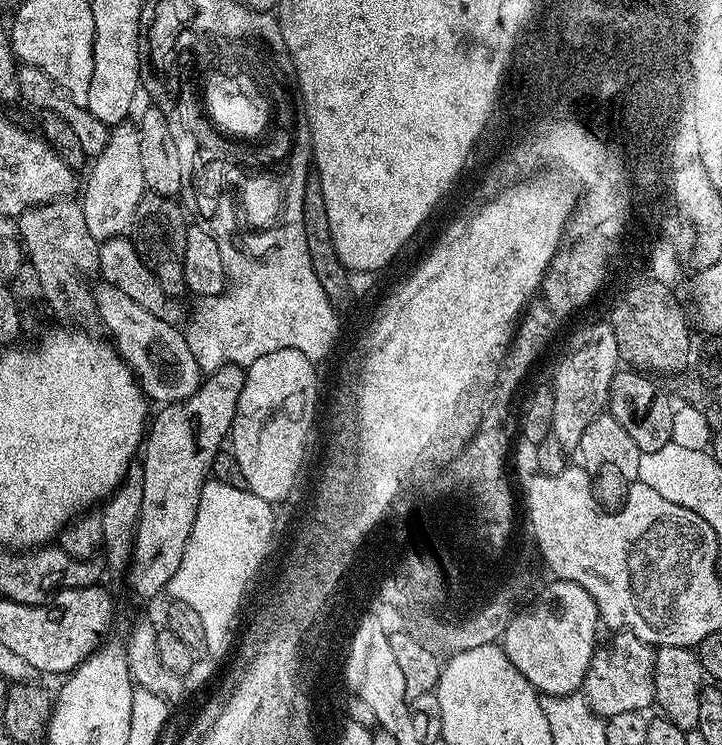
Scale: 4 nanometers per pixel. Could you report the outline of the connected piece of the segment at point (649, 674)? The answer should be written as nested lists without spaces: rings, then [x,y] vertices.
[[[617,631],[616,636],[608,645],[597,647],[592,655],[590,666],[586,670],[586,678],[582,689],[582,696],[588,699],[588,704],[593,713],[601,718],[607,718],[614,714],[622,714],[635,711],[647,711],[648,706],[655,703],[655,669],[656,656],[653,645],[642,642],[633,632]]]

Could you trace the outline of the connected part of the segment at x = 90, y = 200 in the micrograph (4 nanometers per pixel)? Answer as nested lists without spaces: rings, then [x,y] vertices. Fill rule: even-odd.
[[[135,123],[117,124],[108,133],[108,142],[100,155],[95,157],[92,169],[89,167],[88,181],[83,181],[84,213],[86,228],[96,241],[103,242],[123,236],[133,227],[138,210],[138,202],[146,194],[144,175],[142,174],[142,146],[140,130]]]

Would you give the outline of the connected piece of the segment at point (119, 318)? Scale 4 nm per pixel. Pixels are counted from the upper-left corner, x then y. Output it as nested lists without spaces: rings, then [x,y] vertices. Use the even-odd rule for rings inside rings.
[[[100,282],[95,285],[95,313],[100,316],[107,335],[116,350],[136,373],[140,387],[149,401],[157,405],[176,404],[193,396],[200,389],[202,369],[188,345],[188,337],[171,324],[171,319],[150,314],[146,306],[138,306],[134,298],[122,294],[114,285]],[[101,283],[101,284],[100,284]],[[112,335],[112,336],[111,336]]]

